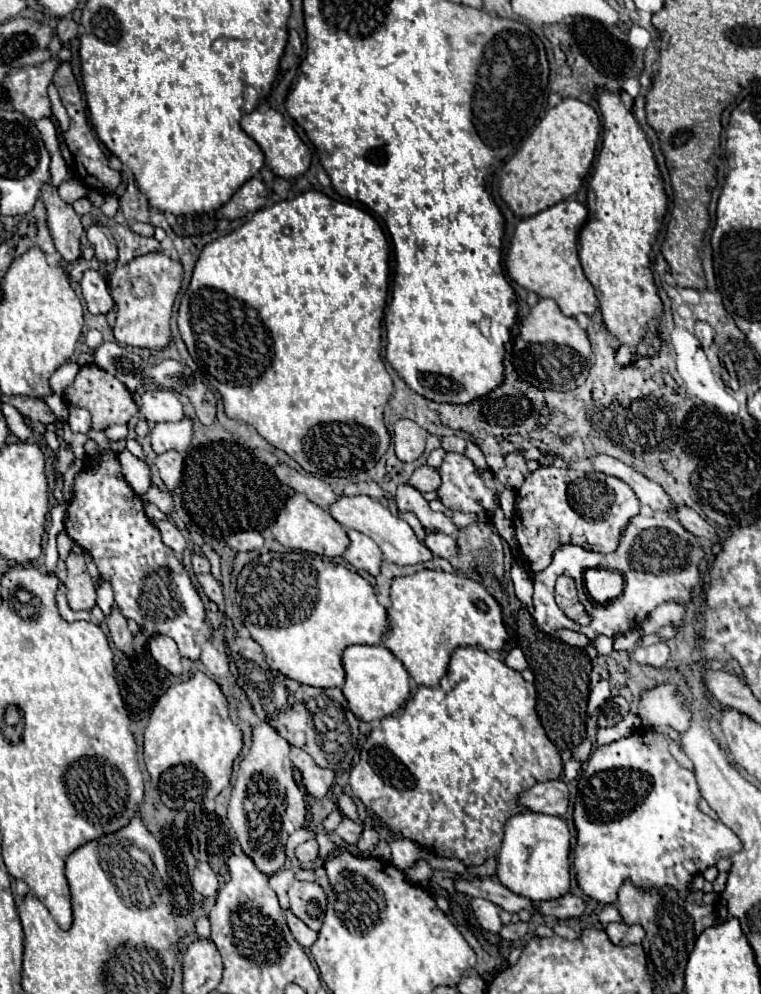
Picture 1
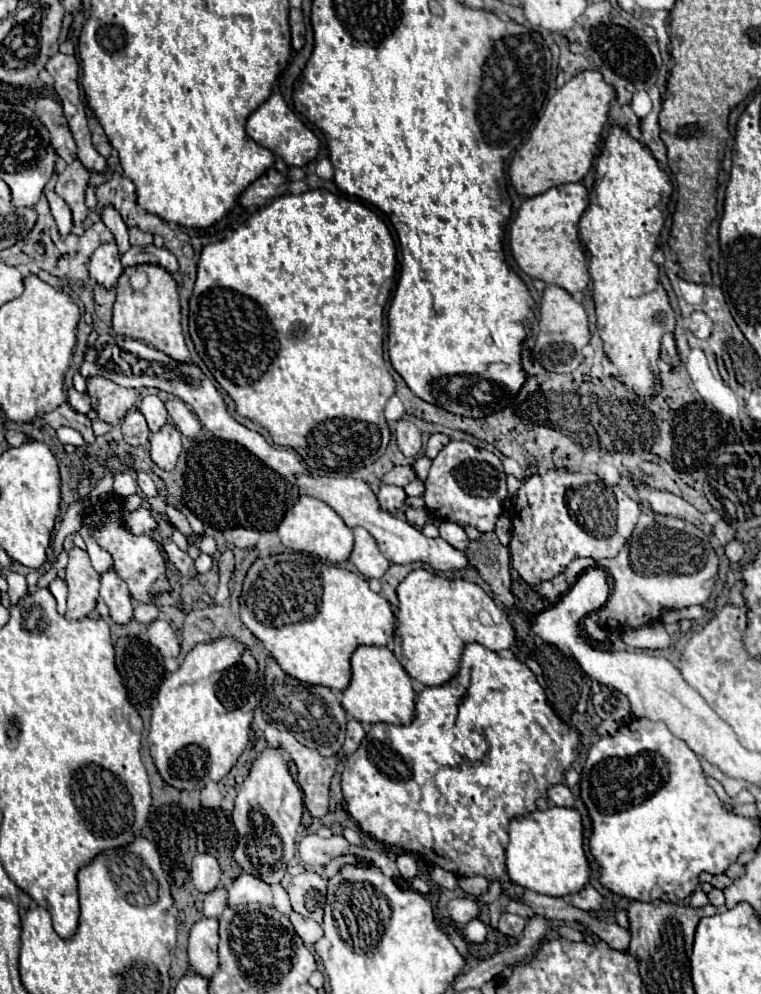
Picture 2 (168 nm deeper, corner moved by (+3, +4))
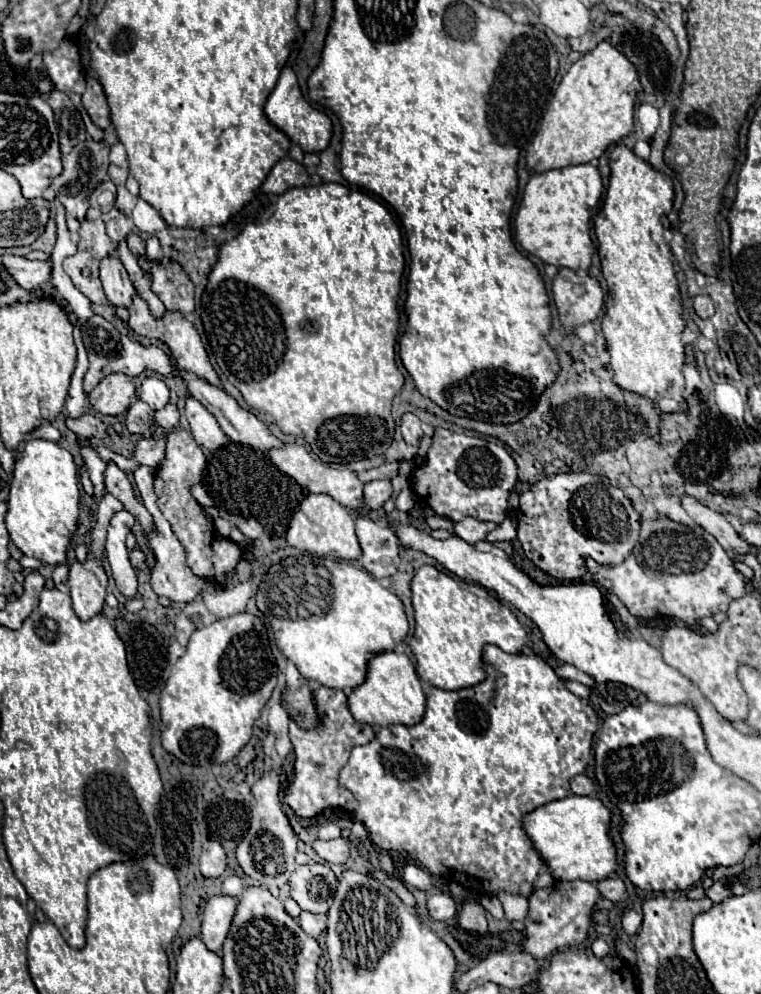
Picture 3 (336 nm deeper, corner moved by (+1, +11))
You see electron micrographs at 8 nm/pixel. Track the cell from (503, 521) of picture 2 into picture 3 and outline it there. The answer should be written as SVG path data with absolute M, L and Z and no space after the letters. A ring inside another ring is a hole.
M464 518L460 522L454 522L454 534L470 544L476 544L486 538L486 532L494 530L497 526L493 522L480 522L474 518Z

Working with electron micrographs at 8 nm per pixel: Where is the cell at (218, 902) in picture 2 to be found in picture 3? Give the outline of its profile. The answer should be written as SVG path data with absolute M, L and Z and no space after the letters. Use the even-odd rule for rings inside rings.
M238 876L224 878L224 882L222 882L222 894L224 896L238 896L242 890L244 890L242 878L238 878Z

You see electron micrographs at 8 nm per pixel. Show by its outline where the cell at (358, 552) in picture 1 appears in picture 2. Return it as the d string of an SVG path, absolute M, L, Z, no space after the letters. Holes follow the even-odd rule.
M354 527L354 551L350 555L350 561L368 579L380 579L390 567L390 561L378 549L374 537L362 527Z

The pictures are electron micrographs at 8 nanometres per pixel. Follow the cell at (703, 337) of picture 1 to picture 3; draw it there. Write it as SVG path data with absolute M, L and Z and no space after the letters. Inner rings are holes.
M696 296L696 298L694 298L694 310L696 310L696 314L698 314L702 320L714 316L714 304L712 304L712 300L710 300L708 296Z

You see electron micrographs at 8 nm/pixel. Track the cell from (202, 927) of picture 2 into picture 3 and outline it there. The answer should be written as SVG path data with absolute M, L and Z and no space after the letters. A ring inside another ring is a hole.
M214 896L208 900L202 914L200 940L206 944L210 952L220 952L222 942L228 934L234 910L236 910L236 898Z

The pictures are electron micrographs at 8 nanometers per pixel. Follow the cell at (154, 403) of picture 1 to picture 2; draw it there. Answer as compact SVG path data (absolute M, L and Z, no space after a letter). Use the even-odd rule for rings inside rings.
M174 399L174 401L168 401L166 403L166 409L174 421L174 425L180 429L180 433L188 439L194 439L200 431L202 431L202 425L198 421L198 417L180 401L180 399Z

